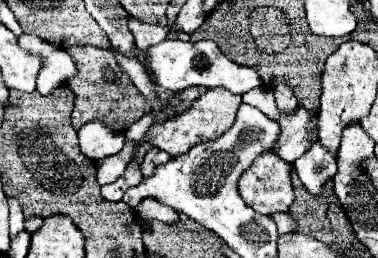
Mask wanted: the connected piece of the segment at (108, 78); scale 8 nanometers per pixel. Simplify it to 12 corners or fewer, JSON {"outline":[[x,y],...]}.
{"outline":[[67,46],[71,124],[125,132],[151,112],[111,50]]}

